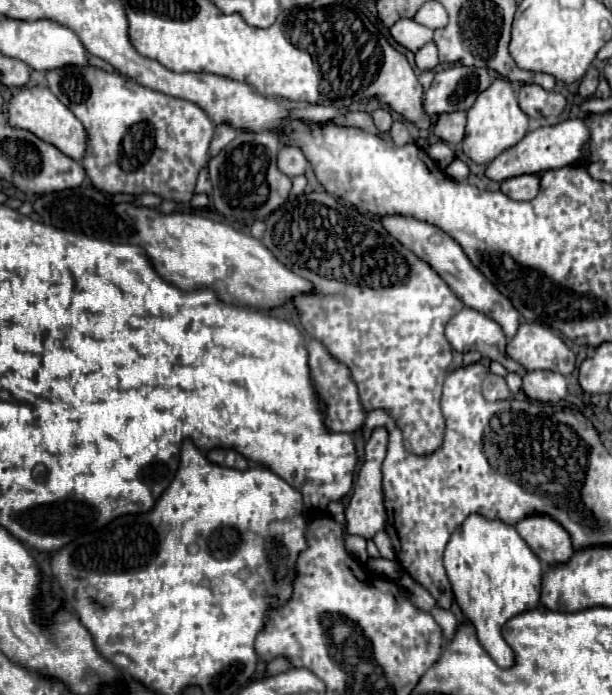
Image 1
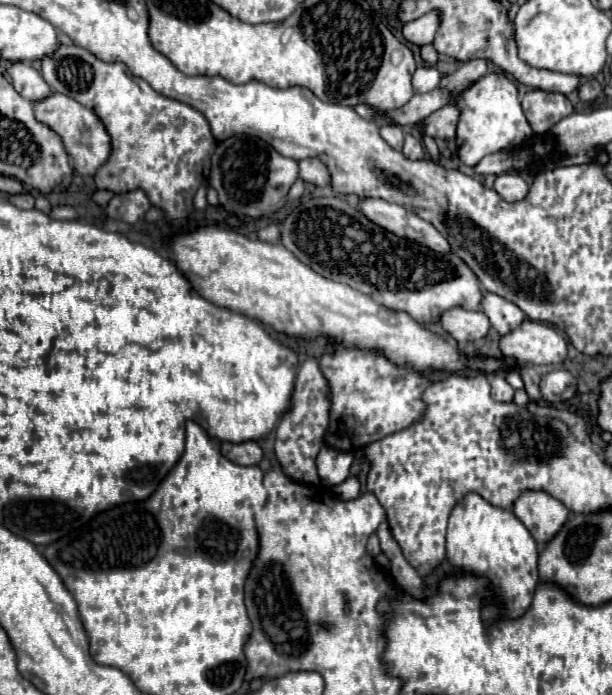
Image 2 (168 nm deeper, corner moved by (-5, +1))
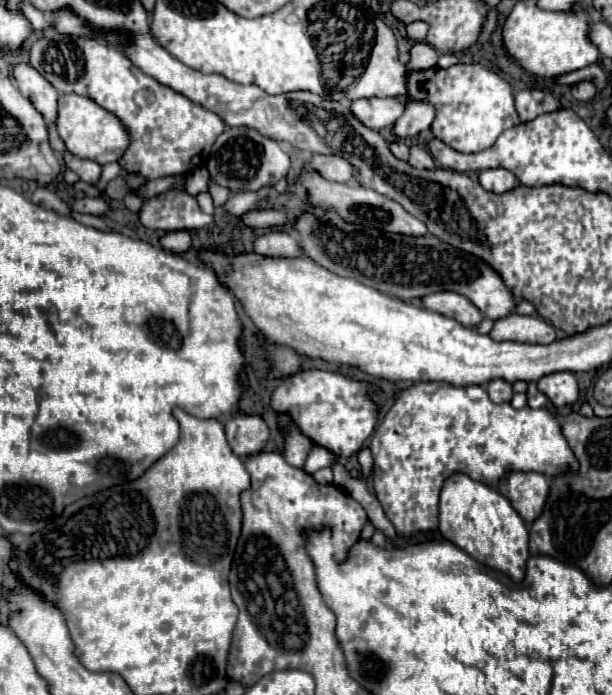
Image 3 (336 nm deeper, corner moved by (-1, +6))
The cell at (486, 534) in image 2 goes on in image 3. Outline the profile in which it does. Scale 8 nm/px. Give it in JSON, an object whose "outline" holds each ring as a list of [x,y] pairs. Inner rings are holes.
{"outline":[[[452,474],[440,492],[440,534],[480,564],[508,574],[514,582],[524,580],[526,562],[530,558],[528,528],[508,498],[494,488],[484,486],[464,474]]]}

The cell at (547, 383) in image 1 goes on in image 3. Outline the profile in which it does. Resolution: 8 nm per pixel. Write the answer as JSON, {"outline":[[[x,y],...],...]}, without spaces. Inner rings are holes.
{"outline":[[[554,372],[538,380],[538,390],[548,396],[548,400],[556,406],[568,406],[578,400],[578,384],[572,372]]]}

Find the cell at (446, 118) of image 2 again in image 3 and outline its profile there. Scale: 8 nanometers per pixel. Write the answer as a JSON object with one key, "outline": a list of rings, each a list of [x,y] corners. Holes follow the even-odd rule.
{"outline":[[[412,102],[408,104],[402,118],[394,124],[394,138],[414,138],[416,134],[430,130],[436,118],[436,110],[430,102]]]}

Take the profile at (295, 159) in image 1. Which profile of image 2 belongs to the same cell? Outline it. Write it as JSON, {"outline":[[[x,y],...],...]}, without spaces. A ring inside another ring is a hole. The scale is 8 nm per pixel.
{"outline":[[[302,159],[300,165],[300,177],[316,187],[326,187],[330,183],[330,171],[320,159]]]}

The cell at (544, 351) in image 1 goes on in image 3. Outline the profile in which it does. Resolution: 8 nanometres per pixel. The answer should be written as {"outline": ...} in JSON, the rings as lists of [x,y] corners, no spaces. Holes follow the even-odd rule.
{"outline":[[[510,314],[494,322],[490,330],[492,340],[512,340],[512,342],[536,342],[536,344],[552,344],[556,340],[556,330],[552,324],[540,320],[538,316],[520,316]]]}

